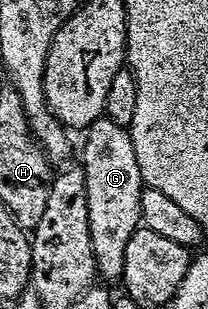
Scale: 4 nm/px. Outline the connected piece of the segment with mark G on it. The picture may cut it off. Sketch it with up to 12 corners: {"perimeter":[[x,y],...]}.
{"perimeter":[[102,115],[83,137],[96,272],[119,282],[142,225],[132,134]]}

